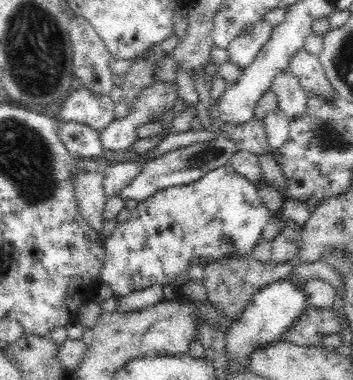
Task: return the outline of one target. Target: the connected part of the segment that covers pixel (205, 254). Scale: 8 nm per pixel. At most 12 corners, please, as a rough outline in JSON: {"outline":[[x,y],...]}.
{"outline":[[229,163],[103,241],[115,297],[251,258],[271,219]]}

